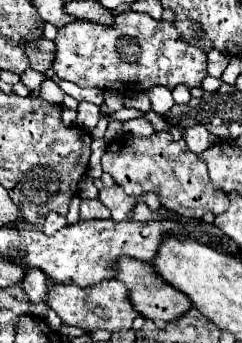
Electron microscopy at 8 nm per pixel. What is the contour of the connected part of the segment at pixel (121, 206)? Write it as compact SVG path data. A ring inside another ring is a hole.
M114 184L110 188L102 188L100 196L98 196L112 212L112 220L126 220L128 212L132 210L132 206L136 204L136 196L130 196L124 192L122 186Z

